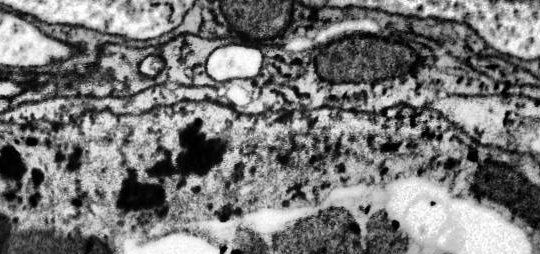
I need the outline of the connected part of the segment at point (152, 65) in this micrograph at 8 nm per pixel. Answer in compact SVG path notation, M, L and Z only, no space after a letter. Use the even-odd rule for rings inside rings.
M147 56L147 58L141 62L139 72L145 74L145 76L157 76L161 68L163 68L163 60L161 60L159 56Z

